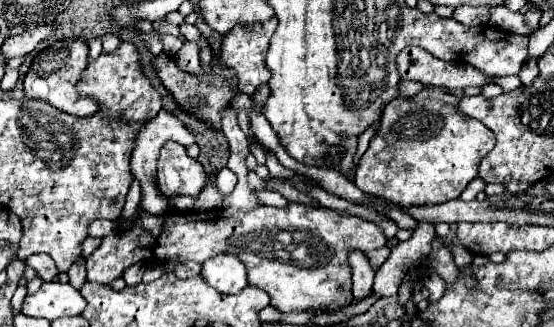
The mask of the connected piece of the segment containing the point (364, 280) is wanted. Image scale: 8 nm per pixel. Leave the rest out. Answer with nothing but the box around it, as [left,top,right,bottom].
[350,252,374,300]

